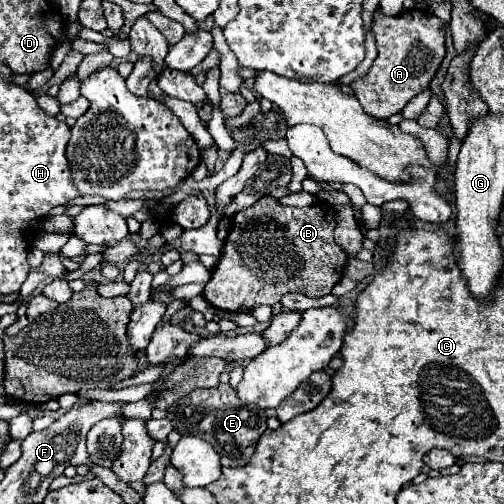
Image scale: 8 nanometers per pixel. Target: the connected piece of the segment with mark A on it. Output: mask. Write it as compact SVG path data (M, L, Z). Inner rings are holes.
M419 8L392 17L375 14L373 32L377 38L379 56L375 58L369 72L349 86L367 114L375 118L389 118L401 112L411 98L421 94L437 74L445 58L443 20Z

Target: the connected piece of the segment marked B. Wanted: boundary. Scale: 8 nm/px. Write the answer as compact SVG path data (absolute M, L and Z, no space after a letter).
M261 198L233 216L223 254L205 286L205 300L225 312L249 312L257 304L273 306L287 292L321 298L341 280L347 252L335 242L335 210L321 202L309 208L281 206L273 198Z

